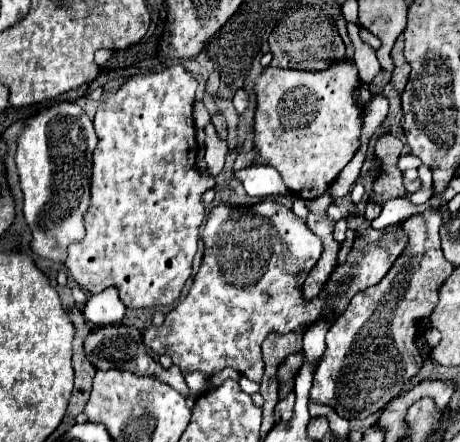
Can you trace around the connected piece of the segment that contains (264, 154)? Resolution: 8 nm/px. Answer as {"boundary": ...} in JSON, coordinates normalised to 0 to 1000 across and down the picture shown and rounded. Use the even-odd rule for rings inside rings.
{"boundary":[[[767,140],[724,145],[702,163],[654,163],[611,158],[580,149],[554,181],[554,271],[550,271],[550,339],[559,344],[554,376],[593,376],[620,421],[659,452],[698,443],[715,416],[733,403],[746,376],[767,357],[780,335],[780,303],[789,253],[763,226],[763,204],[780,190],[780,167]]]}

